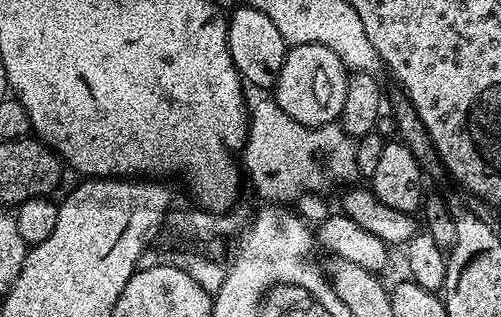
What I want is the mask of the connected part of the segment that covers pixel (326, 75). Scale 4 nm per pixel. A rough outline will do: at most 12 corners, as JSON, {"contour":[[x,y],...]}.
{"contour":[[326,45],[289,46],[275,101],[307,127],[336,123],[349,74]]}

